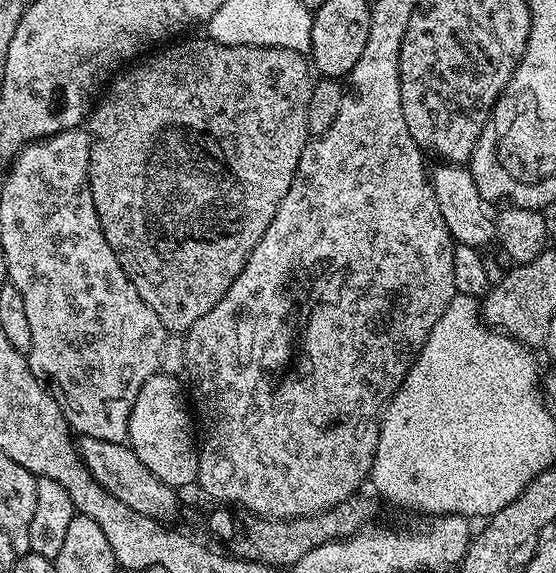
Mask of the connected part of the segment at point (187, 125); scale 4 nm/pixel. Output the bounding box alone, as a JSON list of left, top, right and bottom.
[87,38,315,334]

